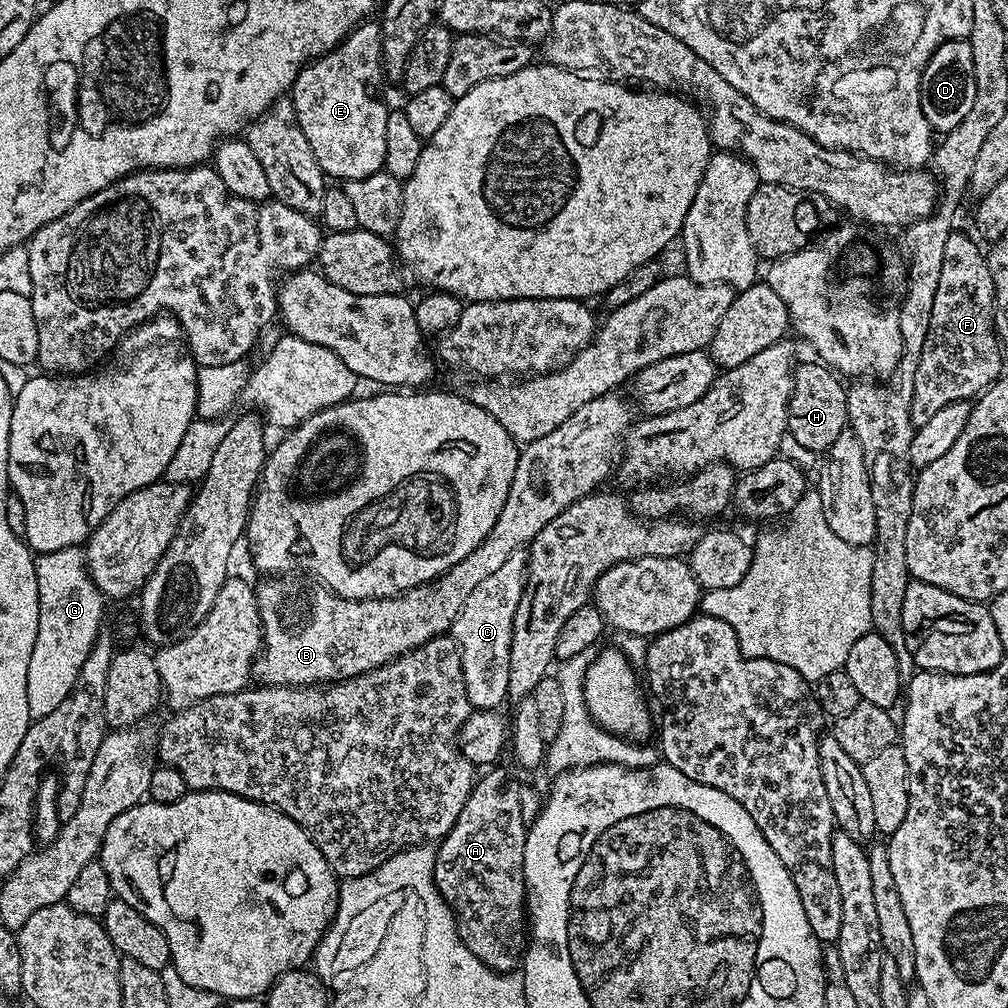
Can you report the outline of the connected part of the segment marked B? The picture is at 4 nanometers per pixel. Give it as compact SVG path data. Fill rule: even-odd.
M620 394L599 396L586 402L586 406L574 410L574 414L570 414L570 418L566 418L566 422L558 426L558 430L550 430L546 438L538 438L523 445L518 466L514 470L514 482L510 482L510 494L506 494L506 502L502 506L502 514L498 514L498 522L494 522L490 534L473 552L466 554L462 562L442 573L439 578L386 600L347 600L319 582L299 584L296 580L288 580L292 578L261 579L264 581L256 588L256 601L264 643L254 665L255 679L260 679L257 681L264 686L327 686L381 668L383 664L430 642L430 638L445 635L458 618L466 598L474 594L474 586L486 582L486 578L490 578L494 570L506 563L510 554L531 544L542 526L558 518L562 510L584 496L592 495L611 472L613 475L624 454L624 437L634 423L633 405L628 405L622 397L616 395Z

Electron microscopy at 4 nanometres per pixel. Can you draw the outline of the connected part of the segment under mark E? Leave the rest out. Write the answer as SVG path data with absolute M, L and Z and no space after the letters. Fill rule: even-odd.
M365 22L352 29L334 50L305 64L290 89L290 99L297 112L298 126L310 142L310 147L325 177L336 182L366 178L381 171L386 158L386 118L389 105L384 105L384 59L382 34L376 22Z

